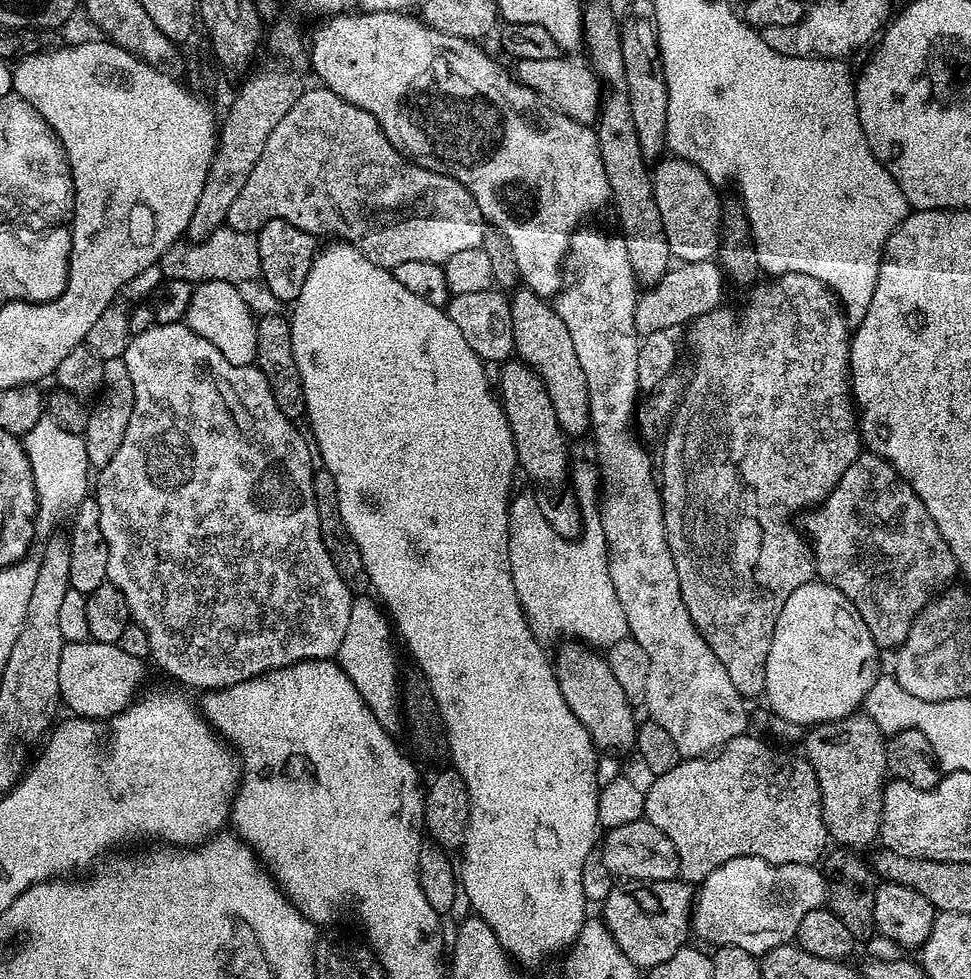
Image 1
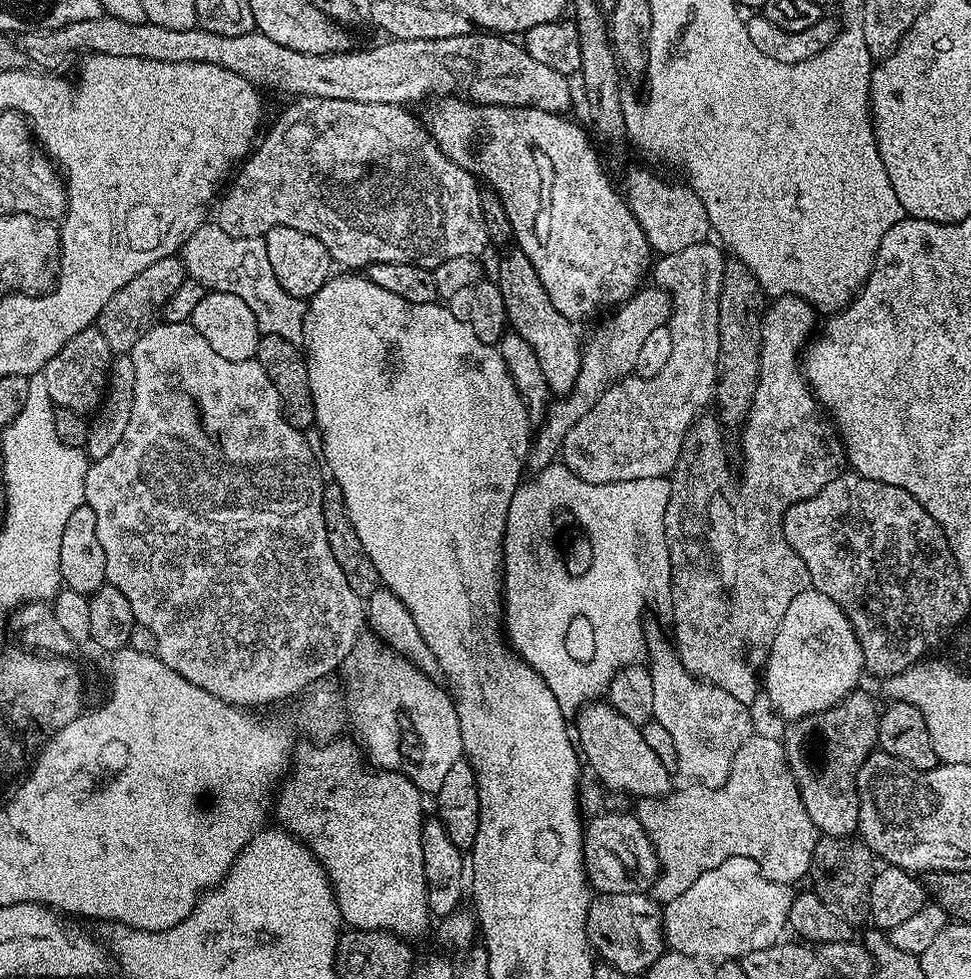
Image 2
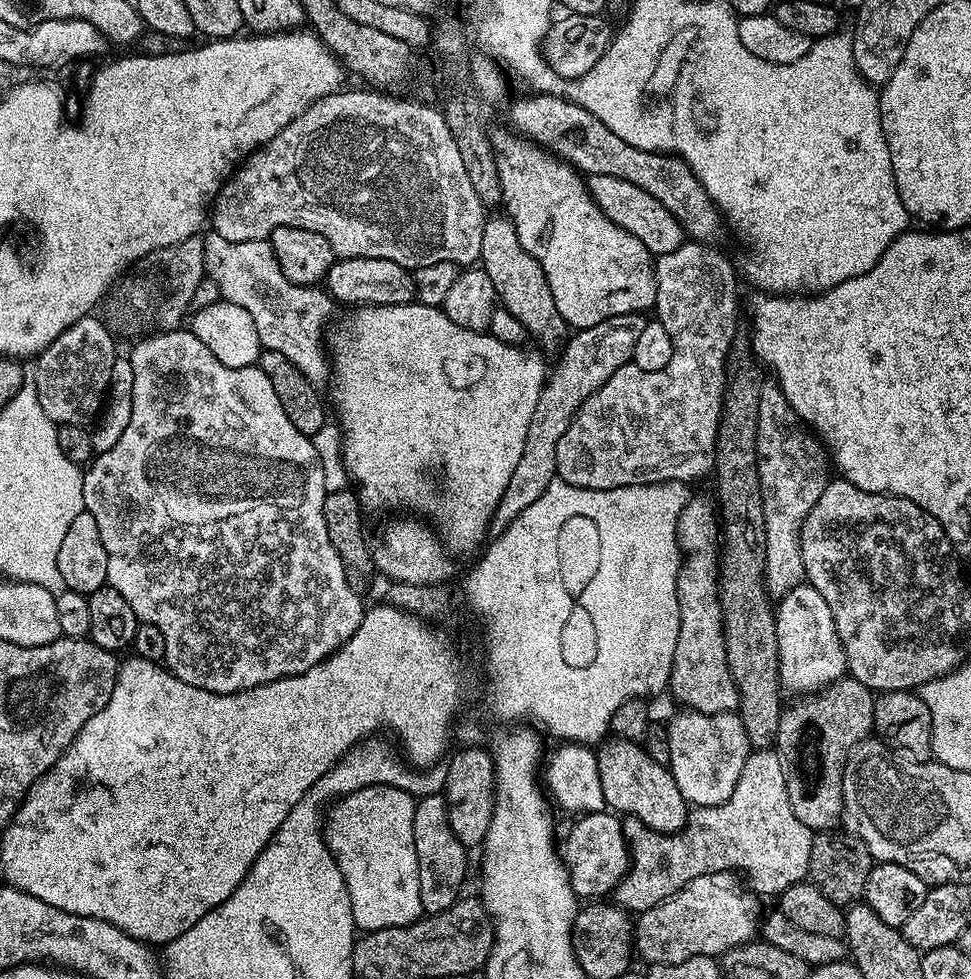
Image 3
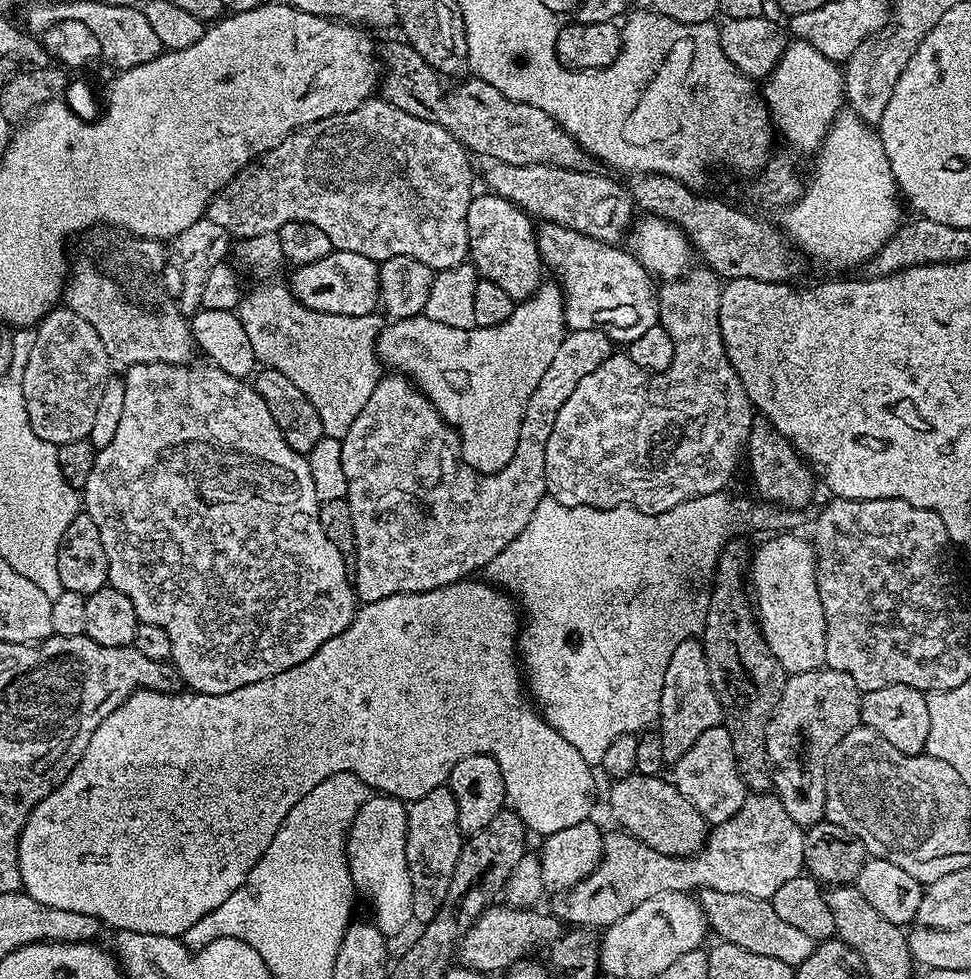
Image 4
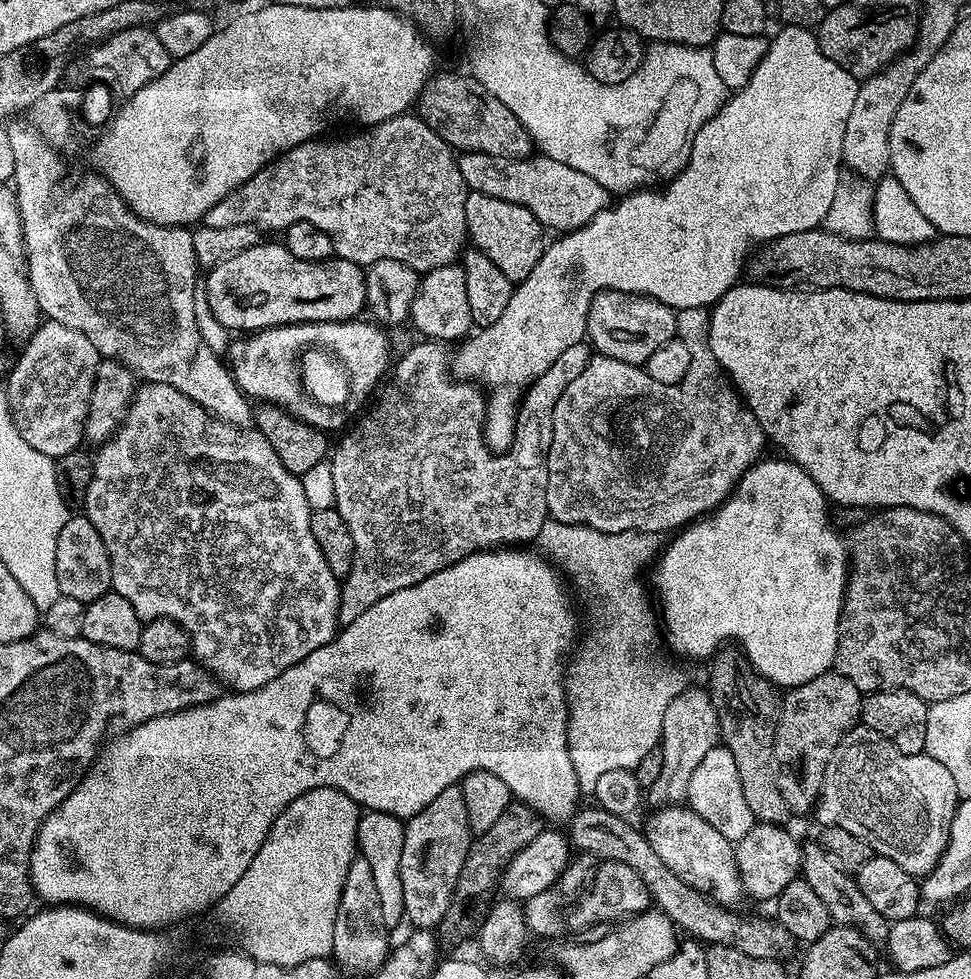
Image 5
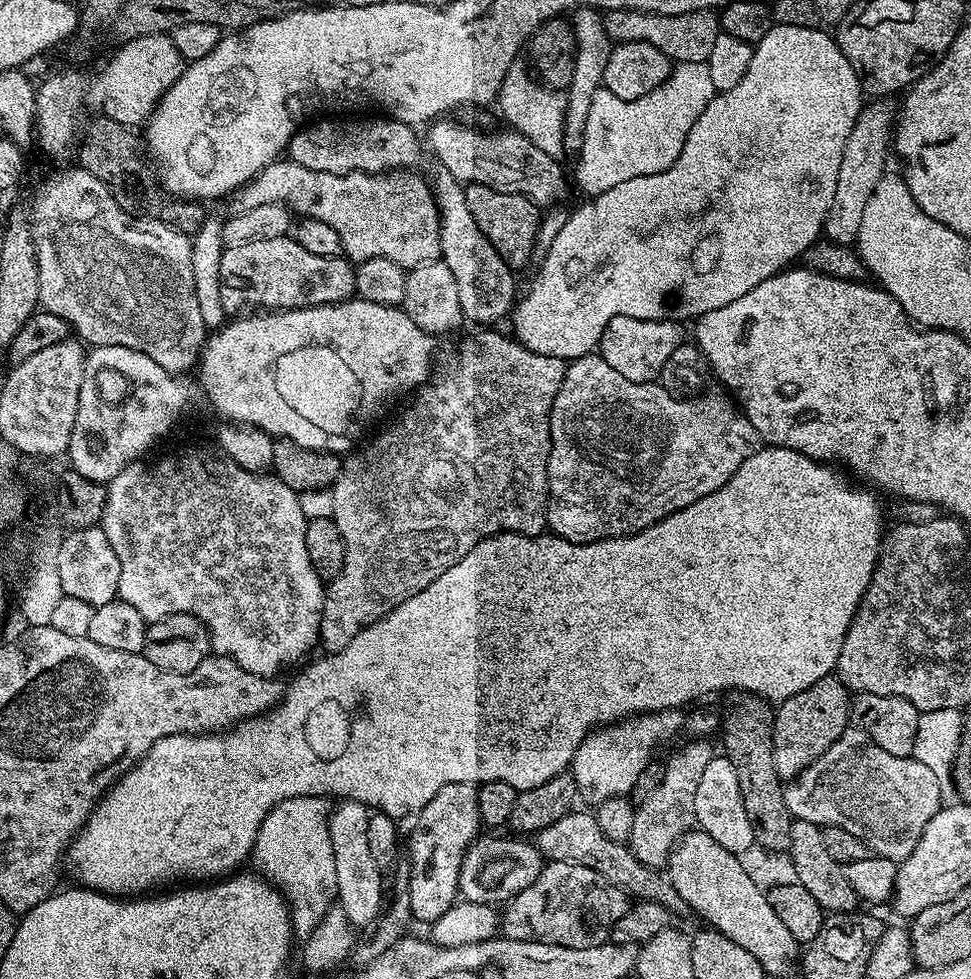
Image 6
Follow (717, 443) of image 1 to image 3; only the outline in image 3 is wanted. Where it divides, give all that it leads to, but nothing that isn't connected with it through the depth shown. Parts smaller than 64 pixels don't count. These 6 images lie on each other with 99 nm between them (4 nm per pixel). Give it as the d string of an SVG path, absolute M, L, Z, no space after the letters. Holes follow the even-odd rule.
M764 386L760 390L756 419L756 465L760 475L766 522L766 587L773 597L779 598L785 596L791 588L797 588L804 580L800 531L806 514L814 510L814 502L818 502L818 498L822 498L822 490L826 490L830 479L830 457L820 437L809 431L800 415L792 409L788 399L784 397L784 391L778 386L771 387ZM689 500L678 518L678 542L682 553L678 574L680 629L668 688L684 703L681 705L685 709L713 716L718 712L736 712L740 707L740 695L726 662L724 611L720 609L722 525L717 505L709 500Z

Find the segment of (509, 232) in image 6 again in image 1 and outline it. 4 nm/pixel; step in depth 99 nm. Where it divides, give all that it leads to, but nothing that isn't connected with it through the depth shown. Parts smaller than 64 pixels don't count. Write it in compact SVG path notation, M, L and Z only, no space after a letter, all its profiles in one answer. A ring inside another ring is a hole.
M523 286L511 293L510 322L516 343L515 355L530 365L542 380L542 386L546 386L550 406L554 406L554 414L558 414L560 429L569 437L587 433L592 419L588 413L586 373L578 363L578 353L570 339L570 330L566 330L566 322L558 318L555 307L545 297Z

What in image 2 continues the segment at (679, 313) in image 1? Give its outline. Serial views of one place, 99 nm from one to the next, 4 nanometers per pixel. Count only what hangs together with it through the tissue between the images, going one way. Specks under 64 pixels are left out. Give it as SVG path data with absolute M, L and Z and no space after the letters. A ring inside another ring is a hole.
M641 286L629 300L615 309L616 312L583 345L580 354L578 380L565 396L553 399L547 405L544 420L534 432L534 439L528 445L526 468L535 474L550 466L561 455L566 434L578 426L578 422L606 394L606 390L617 380L633 375L634 361L638 359L638 350L643 340L653 330L665 327L672 313L672 299L663 288Z

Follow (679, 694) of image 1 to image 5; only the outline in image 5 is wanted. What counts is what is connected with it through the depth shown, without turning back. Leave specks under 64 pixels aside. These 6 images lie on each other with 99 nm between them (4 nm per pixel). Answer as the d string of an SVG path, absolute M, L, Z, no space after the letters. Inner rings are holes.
M723 746L709 750L702 762L690 774L690 786L688 787L687 807L693 808L722 838L730 841L738 841L750 834L754 817L746 798L742 794L742 778L738 778L738 766L734 766L734 754Z

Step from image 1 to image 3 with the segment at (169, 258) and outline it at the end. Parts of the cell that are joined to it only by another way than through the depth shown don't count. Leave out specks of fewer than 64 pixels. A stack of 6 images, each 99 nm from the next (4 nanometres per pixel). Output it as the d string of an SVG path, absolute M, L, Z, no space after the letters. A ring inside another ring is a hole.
M209 233L204 241L204 268L207 279L217 283L221 299L234 302L249 311L258 331L261 347L268 351L284 353L294 366L298 366L308 381L320 386L331 375L331 363L324 350L324 326L332 314L334 301L325 289L315 285L301 285L290 282L278 264L272 243L269 239L252 239L250 242L230 242L216 233Z

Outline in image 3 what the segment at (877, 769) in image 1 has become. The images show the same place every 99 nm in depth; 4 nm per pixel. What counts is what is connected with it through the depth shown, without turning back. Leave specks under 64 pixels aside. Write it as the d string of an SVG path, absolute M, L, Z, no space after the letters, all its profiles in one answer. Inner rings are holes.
M851 678L835 680L818 692L804 694L799 697L797 704L783 709L778 722L774 751L780 756L786 774L786 790L790 794L790 810L794 810L794 818L813 830L832 830L841 823L844 815L842 806L842 774L848 753L857 744L869 739L874 729L874 706L876 701L872 689L862 686L862 682Z

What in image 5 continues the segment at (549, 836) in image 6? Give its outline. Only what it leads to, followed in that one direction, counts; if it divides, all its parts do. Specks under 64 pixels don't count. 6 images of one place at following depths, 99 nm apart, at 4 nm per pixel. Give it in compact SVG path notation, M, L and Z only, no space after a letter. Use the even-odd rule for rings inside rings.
M581 807L570 820L571 847L589 852L592 855L589 857L599 858L601 861L617 860L633 868L642 878L651 903L659 911L665 912L681 933L705 945L725 944L734 950L742 950L742 954L750 954L750 958L787 961L786 958L794 947L794 941L791 934L779 922L772 918L763 920L760 916L743 916L742 913L736 912L740 910L733 910L731 907L709 900L698 890L686 886L686 882L682 882L682 878L678 878L678 874L674 874L670 866L666 866L662 858L658 858L658 854L654 854L654 846L650 846L647 835L641 829L639 832L630 824L632 822L623 816L615 816L606 811L596 811L596 813L583 808ZM599 820L604 824L599 824Z

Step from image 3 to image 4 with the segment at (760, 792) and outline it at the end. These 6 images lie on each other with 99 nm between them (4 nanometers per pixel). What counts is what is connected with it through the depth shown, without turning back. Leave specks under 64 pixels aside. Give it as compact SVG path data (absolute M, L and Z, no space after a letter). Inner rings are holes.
M752 794L747 797L742 810L734 818L715 825L708 833L703 848L694 856L667 856L658 854L646 846L637 836L623 830L604 832L604 853L600 865L582 882L578 882L567 892L557 892L551 898L551 915L568 926L603 930L618 918L626 918L634 906L642 906L646 898L654 898L667 892L687 892L701 888L713 888L730 894L746 894L759 900L771 900L774 890L779 890L790 878L805 871L804 833L805 829L786 814L779 796L775 794Z

